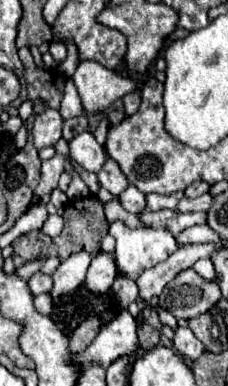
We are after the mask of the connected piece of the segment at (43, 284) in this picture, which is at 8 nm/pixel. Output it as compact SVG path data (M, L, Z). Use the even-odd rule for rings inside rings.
M34 273L28 281L32 295L40 295L40 293L50 293L52 291L52 277L44 275L44 273Z

